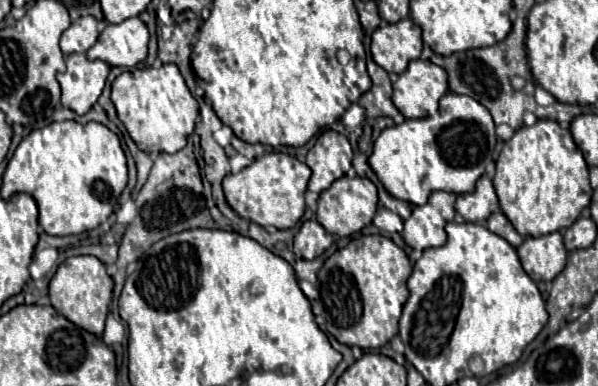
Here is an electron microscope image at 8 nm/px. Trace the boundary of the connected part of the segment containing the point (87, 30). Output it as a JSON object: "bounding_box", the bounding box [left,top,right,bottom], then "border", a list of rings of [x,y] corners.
{"bounding_box":[60,17,98,55],"border":[[[80,17],[64,31],[60,39],[60,49],[64,55],[86,53],[98,41],[98,35],[98,21],[94,17]]]}

